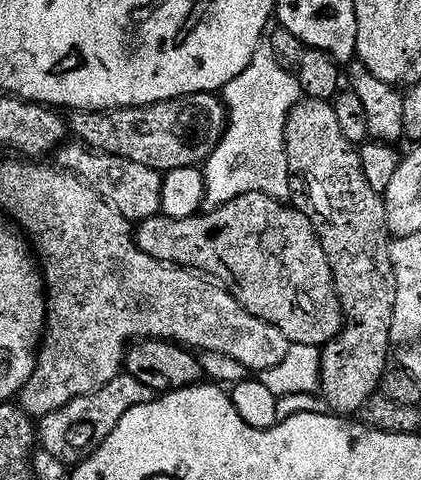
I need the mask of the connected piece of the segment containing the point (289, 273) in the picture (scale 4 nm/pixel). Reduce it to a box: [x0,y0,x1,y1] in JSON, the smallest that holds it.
[135,193,345,347]

